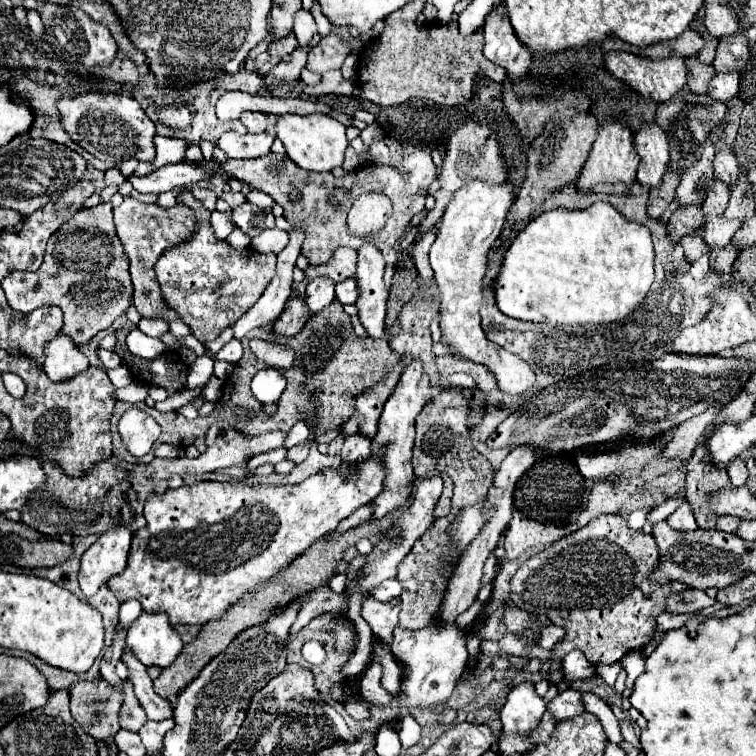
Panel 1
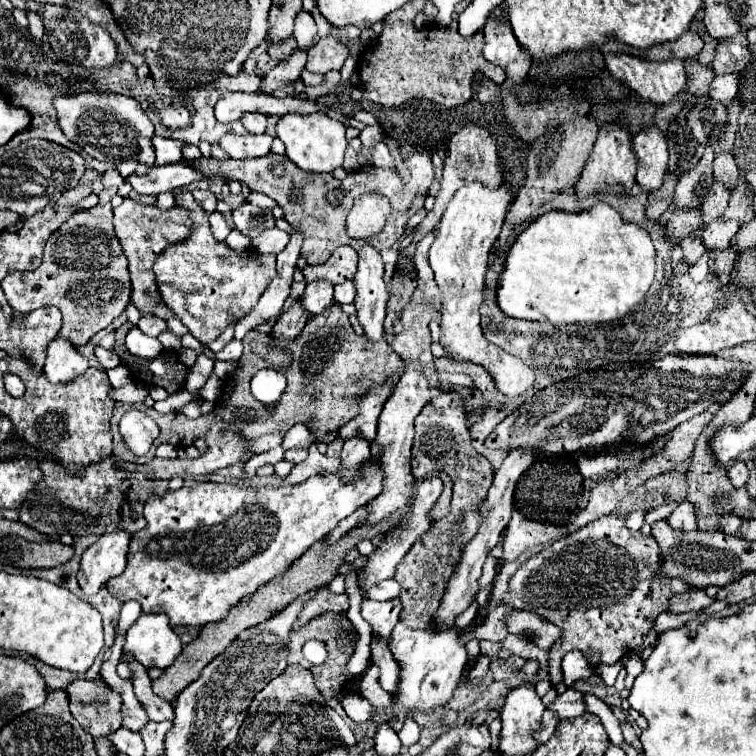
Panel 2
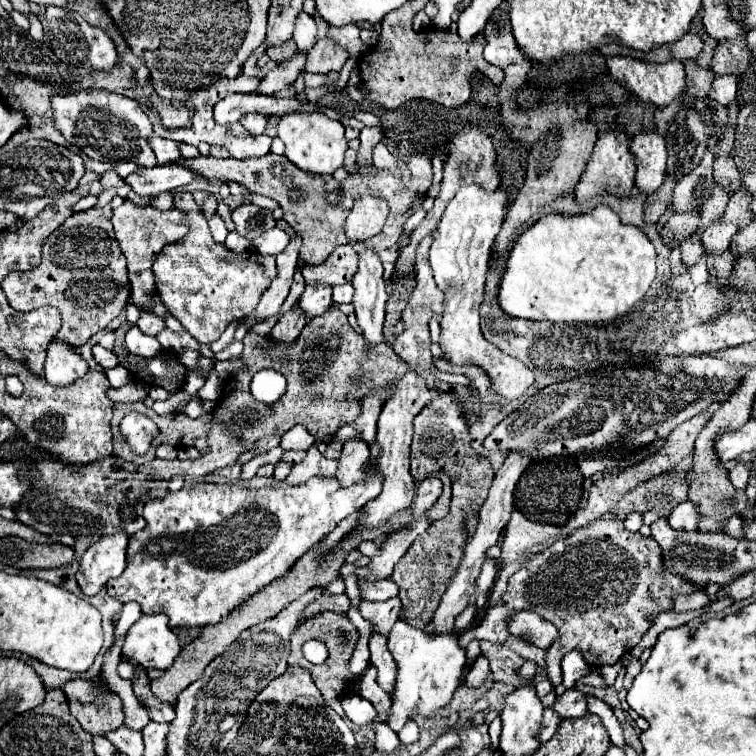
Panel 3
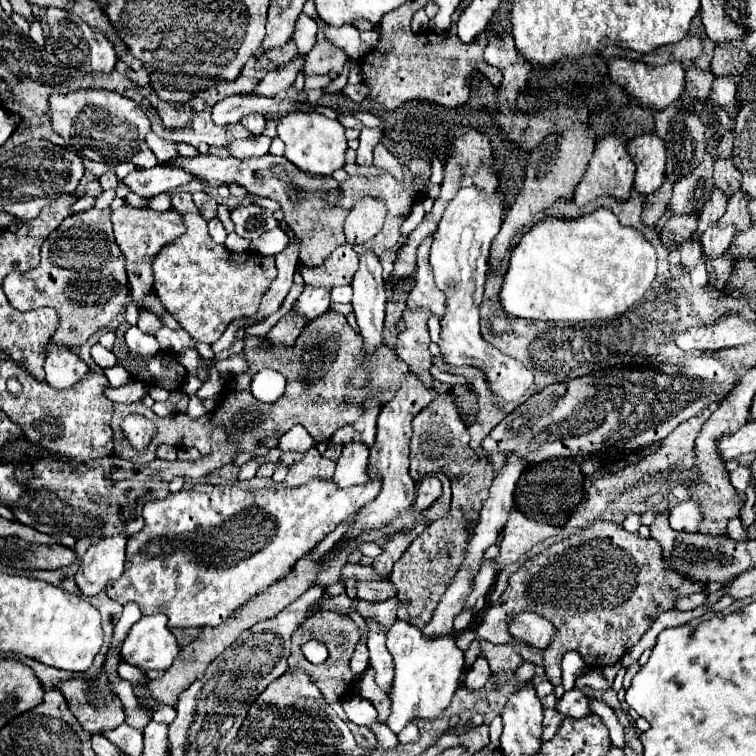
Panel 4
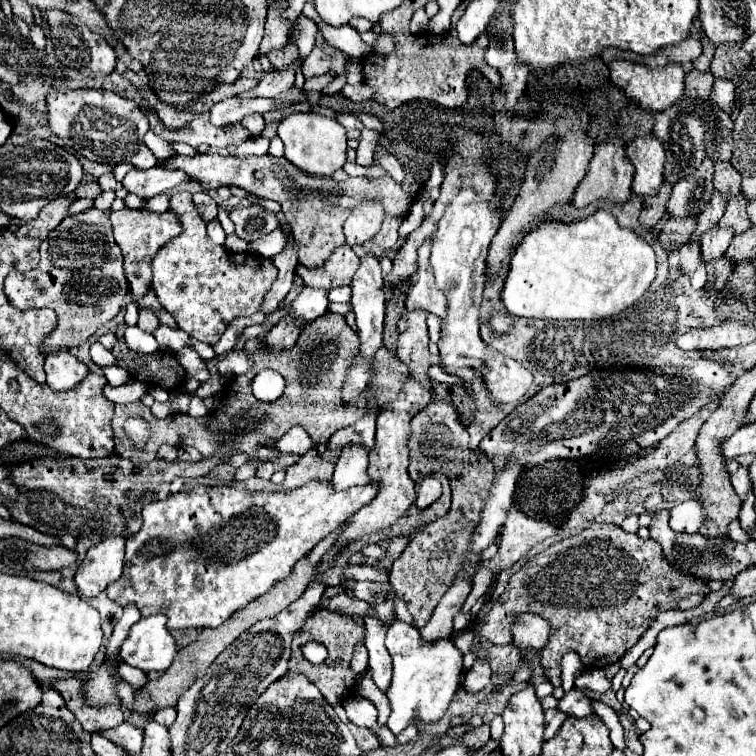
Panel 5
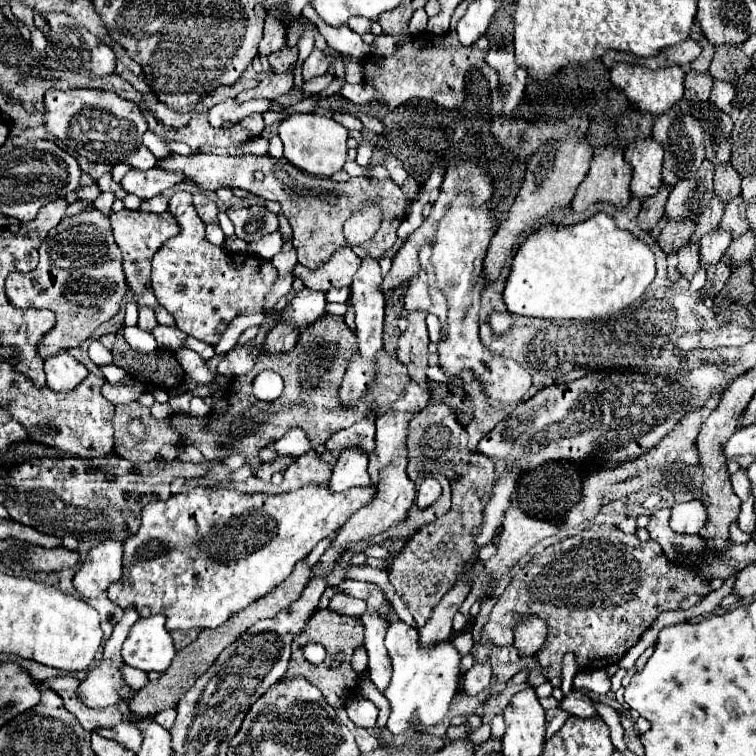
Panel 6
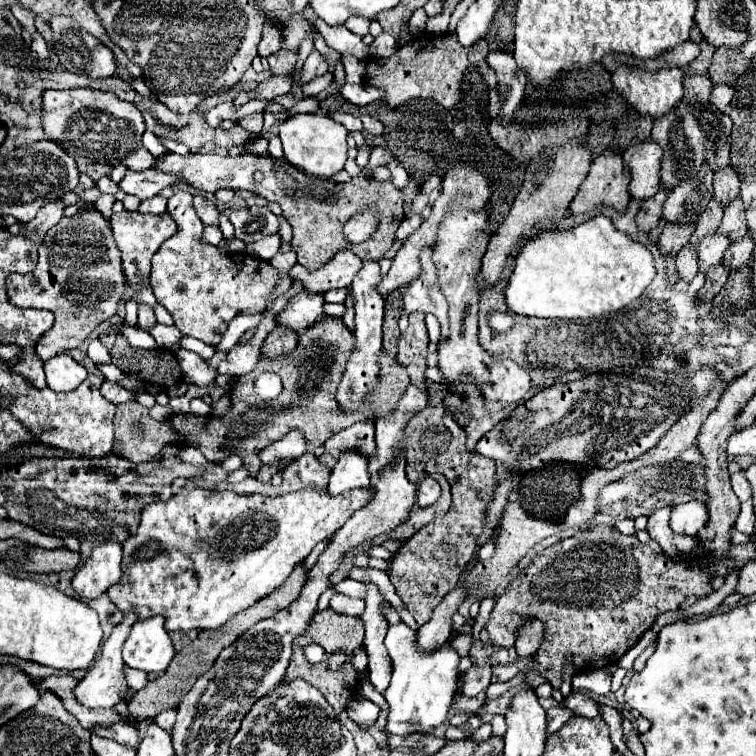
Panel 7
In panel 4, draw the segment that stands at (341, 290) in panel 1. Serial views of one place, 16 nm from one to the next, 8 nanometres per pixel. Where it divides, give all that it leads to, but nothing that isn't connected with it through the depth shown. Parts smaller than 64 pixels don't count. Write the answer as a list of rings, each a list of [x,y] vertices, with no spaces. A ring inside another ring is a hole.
[[[336,286],[330,292],[330,302],[350,302],[352,300],[352,286]]]

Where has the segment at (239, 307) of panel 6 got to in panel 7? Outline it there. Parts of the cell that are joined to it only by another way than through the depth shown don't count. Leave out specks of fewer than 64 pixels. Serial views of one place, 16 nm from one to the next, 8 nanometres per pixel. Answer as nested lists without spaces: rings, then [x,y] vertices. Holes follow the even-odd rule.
[[[176,192],[174,196],[170,196],[168,198],[168,214],[178,224],[178,232],[174,236],[170,236],[152,258],[152,272],[150,272],[152,292],[158,300],[158,304],[166,306],[166,310],[172,314],[174,326],[182,334],[198,338],[210,346],[216,346],[216,344],[220,344],[220,338],[226,332],[228,322],[236,314],[260,314],[266,310],[268,296],[272,294],[276,282],[280,280],[280,272],[276,268],[272,268],[272,264],[258,260],[256,256],[250,256],[250,254],[222,256],[216,246],[200,242],[204,224],[196,216],[196,210],[192,206],[192,194]]]

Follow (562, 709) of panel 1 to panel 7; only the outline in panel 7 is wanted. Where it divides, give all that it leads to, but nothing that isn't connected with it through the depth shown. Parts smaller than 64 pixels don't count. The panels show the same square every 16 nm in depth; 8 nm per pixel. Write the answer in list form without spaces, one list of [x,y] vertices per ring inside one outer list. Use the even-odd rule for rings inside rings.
[[[570,692],[570,696],[562,702],[562,706],[572,708],[572,712],[578,716],[586,716],[586,718],[598,718],[600,716],[600,704],[582,692]]]

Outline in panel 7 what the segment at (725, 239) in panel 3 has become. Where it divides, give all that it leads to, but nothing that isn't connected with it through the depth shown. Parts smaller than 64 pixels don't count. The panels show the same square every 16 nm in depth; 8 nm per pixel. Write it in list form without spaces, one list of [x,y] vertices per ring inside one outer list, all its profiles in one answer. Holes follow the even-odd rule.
[[[708,236],[704,238],[696,252],[698,252],[698,266],[700,266],[700,272],[702,274],[708,274],[710,268],[716,268],[720,262],[722,262],[722,256],[728,248],[728,240],[724,240],[724,236]]]

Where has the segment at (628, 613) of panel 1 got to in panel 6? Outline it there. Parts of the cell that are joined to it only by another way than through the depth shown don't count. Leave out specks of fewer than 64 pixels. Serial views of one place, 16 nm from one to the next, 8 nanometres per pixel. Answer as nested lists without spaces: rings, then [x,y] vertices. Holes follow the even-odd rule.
[[[596,524],[558,544],[552,544],[542,554],[534,556],[522,570],[518,570],[504,594],[496,600],[488,624],[484,626],[484,634],[496,646],[512,646],[512,628],[524,614],[542,618],[548,624],[548,636],[542,648],[536,652],[536,658],[540,662],[542,674],[552,682],[554,688],[558,688],[562,684],[564,654],[572,652],[580,670],[596,670],[606,668],[608,664],[616,664],[640,640],[646,628],[652,626],[660,612],[678,610],[684,598],[692,594],[706,596],[710,592],[712,588],[706,576],[700,576],[698,570],[690,570],[682,564],[670,562],[654,540],[640,542],[636,534],[624,534],[616,526]],[[471,632],[459,633],[452,640],[452,644],[459,651],[461,656],[467,655],[473,645],[473,635]]]

